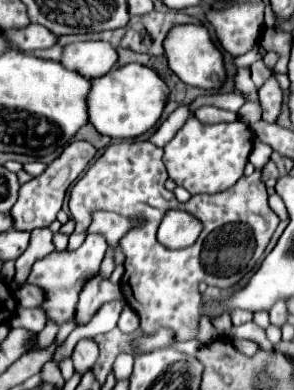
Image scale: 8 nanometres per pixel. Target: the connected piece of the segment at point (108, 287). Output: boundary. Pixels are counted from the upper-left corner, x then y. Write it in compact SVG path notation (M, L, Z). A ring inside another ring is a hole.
M97 275L91 281L87 281L87 285L83 287L83 293L79 293L79 305L75 313L77 327L87 325L95 317L95 313L101 309L103 303L117 299L124 299L121 289L119 285L113 285L109 279L101 279Z

